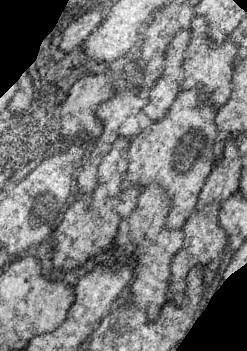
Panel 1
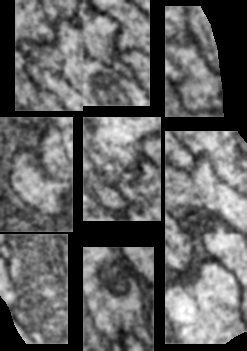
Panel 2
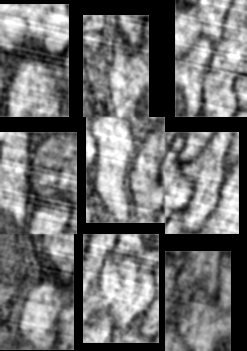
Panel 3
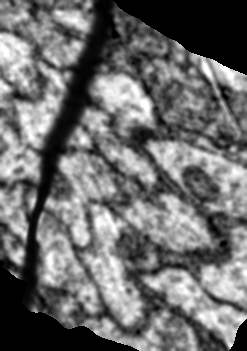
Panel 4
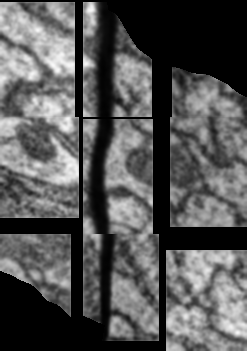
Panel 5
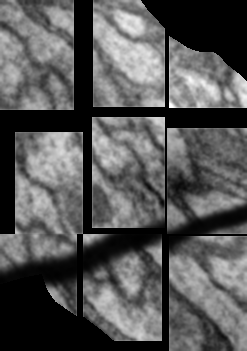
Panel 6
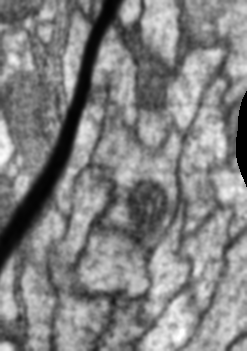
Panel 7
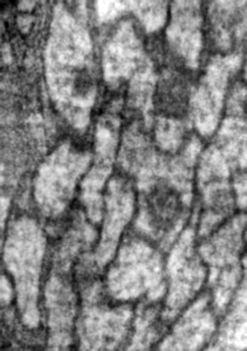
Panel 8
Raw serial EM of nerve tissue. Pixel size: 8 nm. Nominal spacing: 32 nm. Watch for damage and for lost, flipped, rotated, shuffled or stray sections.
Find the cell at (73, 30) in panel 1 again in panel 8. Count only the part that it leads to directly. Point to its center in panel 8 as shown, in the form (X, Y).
(1, 287)

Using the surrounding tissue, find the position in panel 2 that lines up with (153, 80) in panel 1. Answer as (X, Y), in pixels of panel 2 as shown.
(60, 105)

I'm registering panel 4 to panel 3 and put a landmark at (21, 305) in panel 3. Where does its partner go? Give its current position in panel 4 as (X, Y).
(145, 86)

